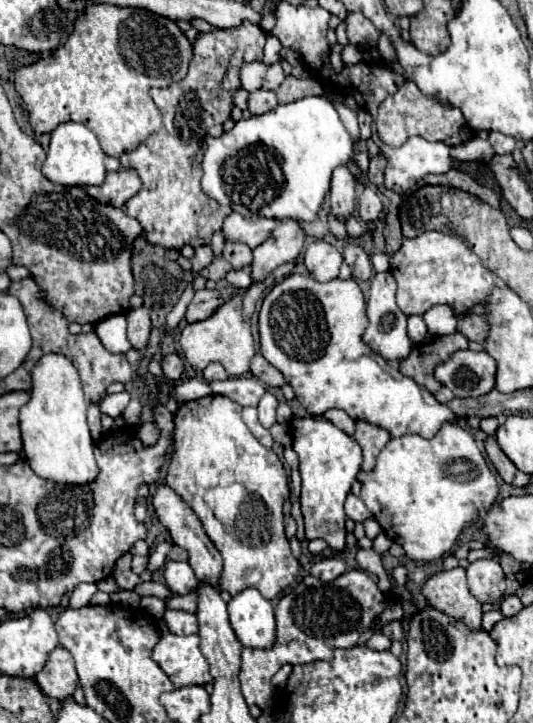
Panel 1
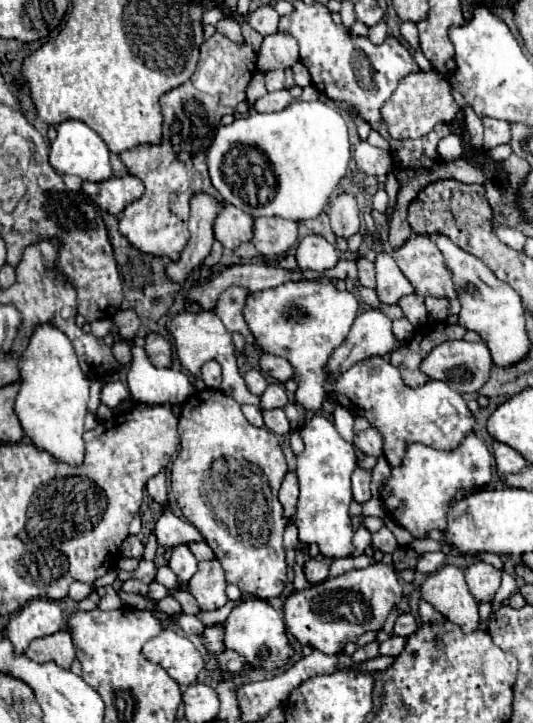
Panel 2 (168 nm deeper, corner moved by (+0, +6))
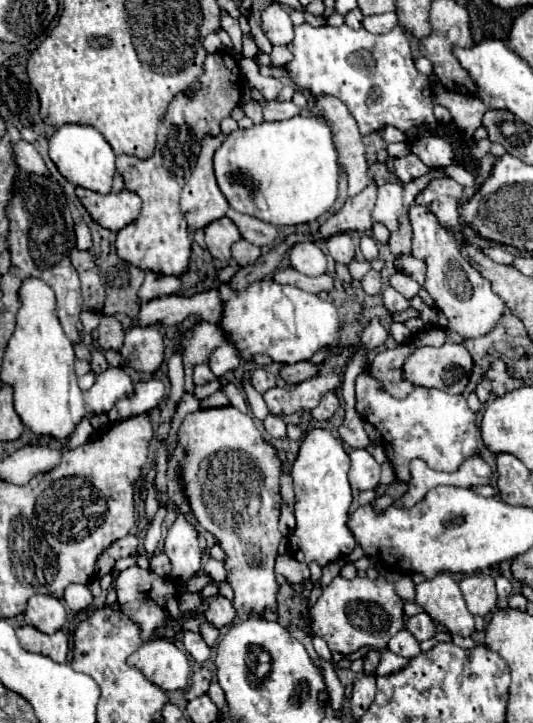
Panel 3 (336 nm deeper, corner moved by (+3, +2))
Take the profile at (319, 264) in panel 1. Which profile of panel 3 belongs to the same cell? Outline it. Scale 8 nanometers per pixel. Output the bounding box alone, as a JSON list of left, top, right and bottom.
[289,242,327,276]

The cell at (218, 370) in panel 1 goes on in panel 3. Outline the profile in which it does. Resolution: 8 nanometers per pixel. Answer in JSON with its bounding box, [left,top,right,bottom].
[193,364,215,384]

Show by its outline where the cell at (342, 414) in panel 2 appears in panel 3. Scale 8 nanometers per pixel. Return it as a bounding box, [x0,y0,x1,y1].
[349,450,381,490]

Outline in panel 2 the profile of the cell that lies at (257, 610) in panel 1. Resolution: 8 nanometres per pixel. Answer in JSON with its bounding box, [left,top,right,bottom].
[226,598,294,668]

